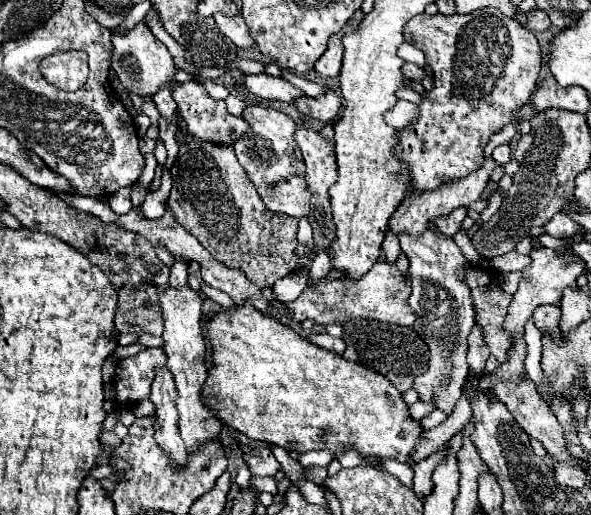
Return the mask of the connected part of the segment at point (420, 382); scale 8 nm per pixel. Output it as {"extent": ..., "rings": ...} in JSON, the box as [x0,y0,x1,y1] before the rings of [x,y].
{"extent":[398,228,474,414],"rings":[[[428,228],[422,236],[398,236],[402,252],[410,260],[410,308],[416,314],[414,330],[428,344],[430,360],[428,370],[422,376],[414,378],[414,390],[420,394],[420,400],[432,402],[436,408],[446,414],[452,412],[454,404],[462,396],[462,386],[470,374],[466,362],[468,334],[474,326],[474,306],[470,298],[470,288],[464,284],[464,266],[468,260],[454,244],[454,240],[436,234],[436,228]]]}

